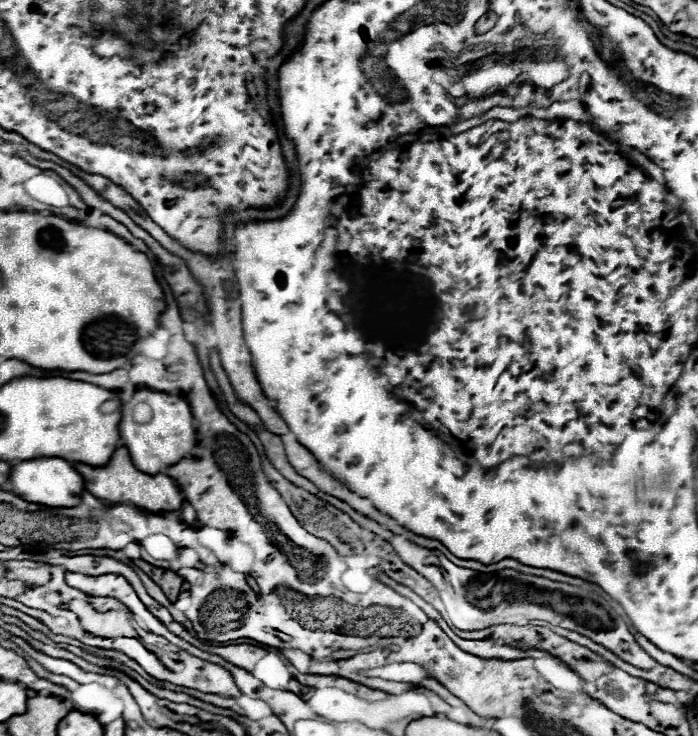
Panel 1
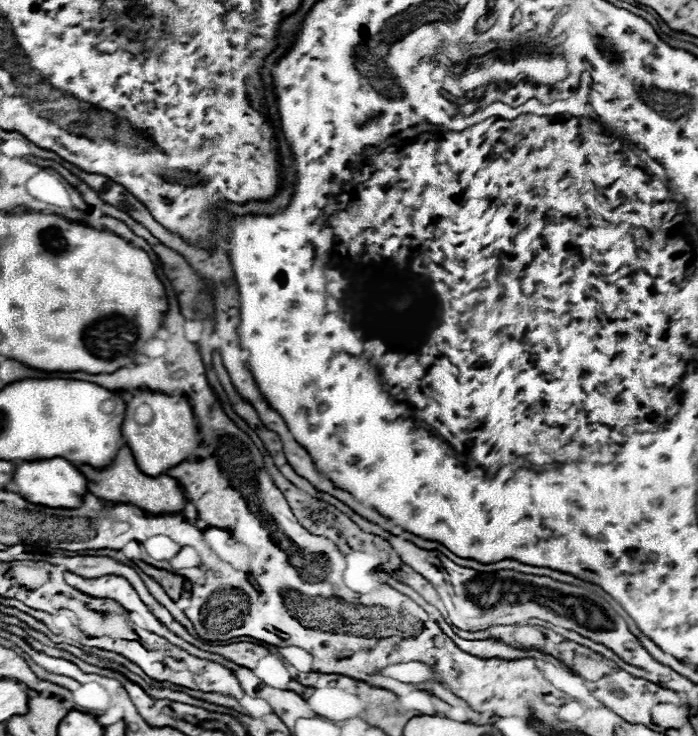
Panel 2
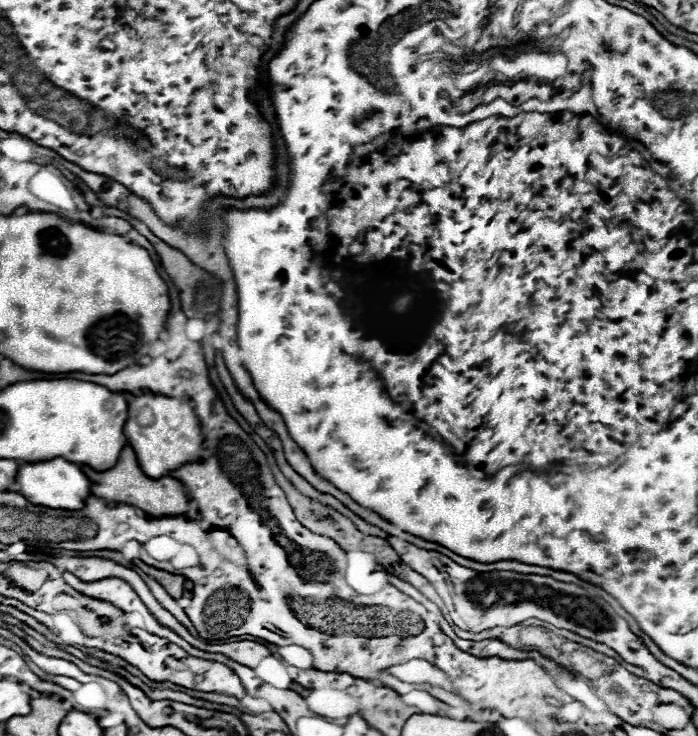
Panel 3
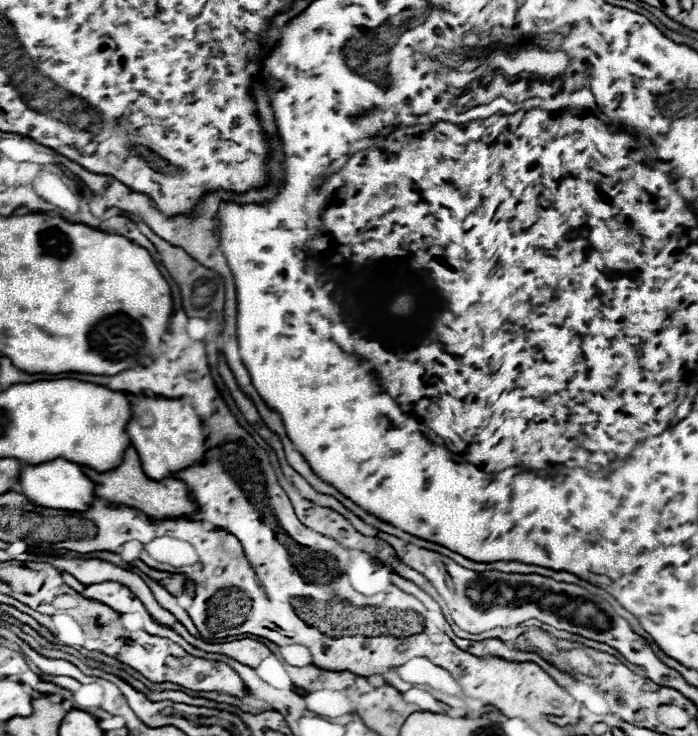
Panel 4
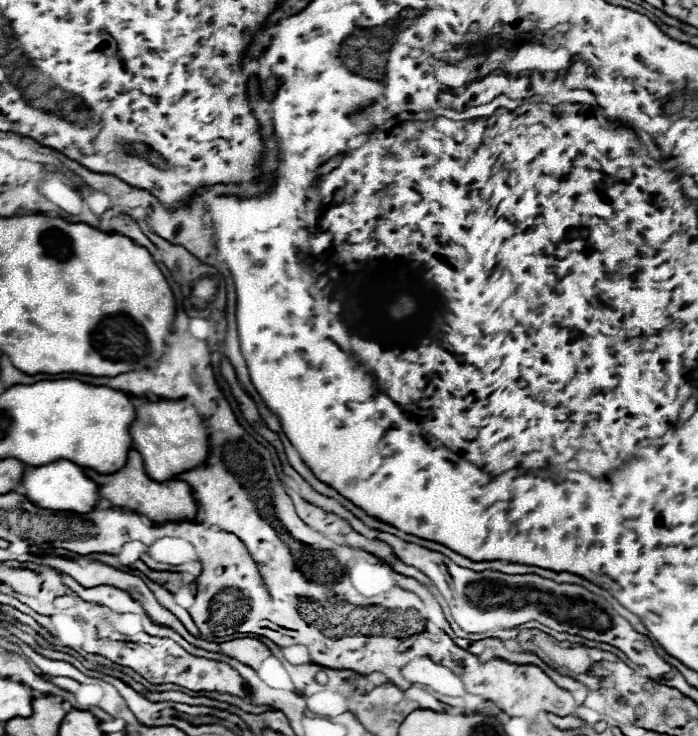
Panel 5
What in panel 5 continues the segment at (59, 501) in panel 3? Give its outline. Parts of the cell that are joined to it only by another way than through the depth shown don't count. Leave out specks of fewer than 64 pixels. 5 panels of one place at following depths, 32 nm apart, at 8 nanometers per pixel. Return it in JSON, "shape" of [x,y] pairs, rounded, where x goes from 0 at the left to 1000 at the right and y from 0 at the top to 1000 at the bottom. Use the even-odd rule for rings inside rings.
{"shape":[[[83,625],[66,633],[54,633],[54,636],[40,633],[34,639],[32,660],[37,663],[37,677],[66,693],[103,693],[112,698],[126,698],[146,679],[140,671],[140,658],[132,655],[112,630],[97,628],[97,625]]]}

